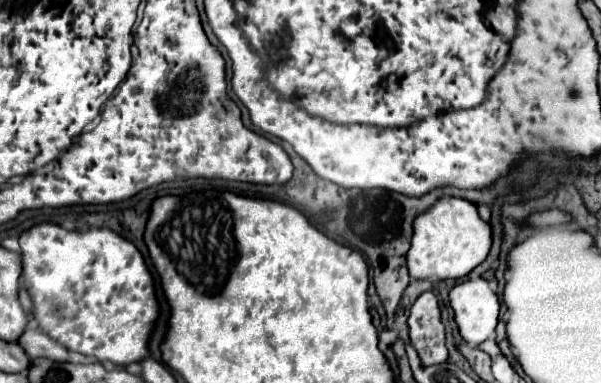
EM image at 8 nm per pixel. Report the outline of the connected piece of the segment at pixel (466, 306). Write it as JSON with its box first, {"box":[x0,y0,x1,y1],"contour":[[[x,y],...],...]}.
{"box":[449,278,499,346],"contour":[[[471,278],[449,292],[459,334],[469,346],[479,346],[497,328],[499,298],[485,278]]]}

